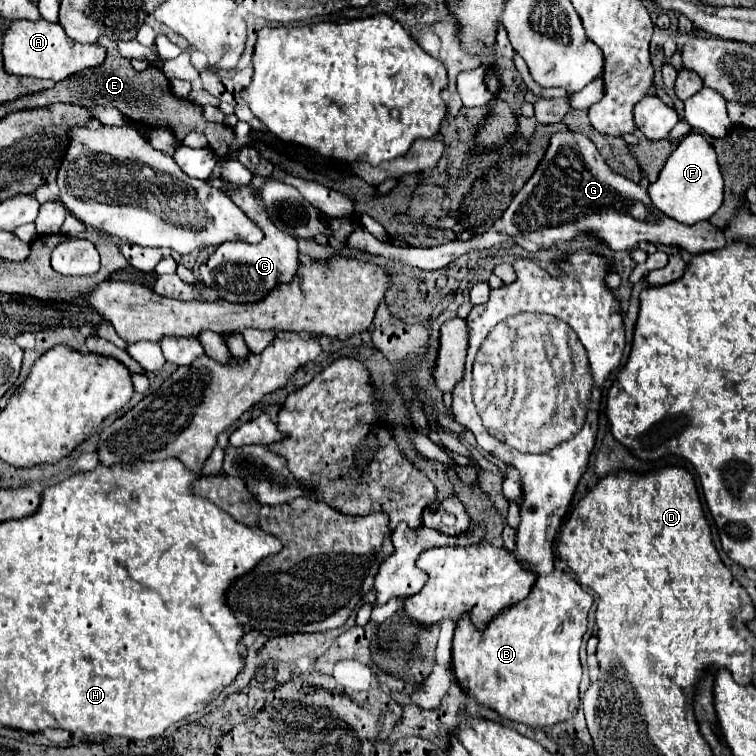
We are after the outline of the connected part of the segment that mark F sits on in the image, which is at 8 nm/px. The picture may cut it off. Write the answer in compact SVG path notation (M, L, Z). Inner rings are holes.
M690 132L680 140L678 148L668 158L658 180L650 184L648 192L656 208L682 224L692 226L696 222L708 220L722 204L722 174L718 170L714 148L700 134Z

